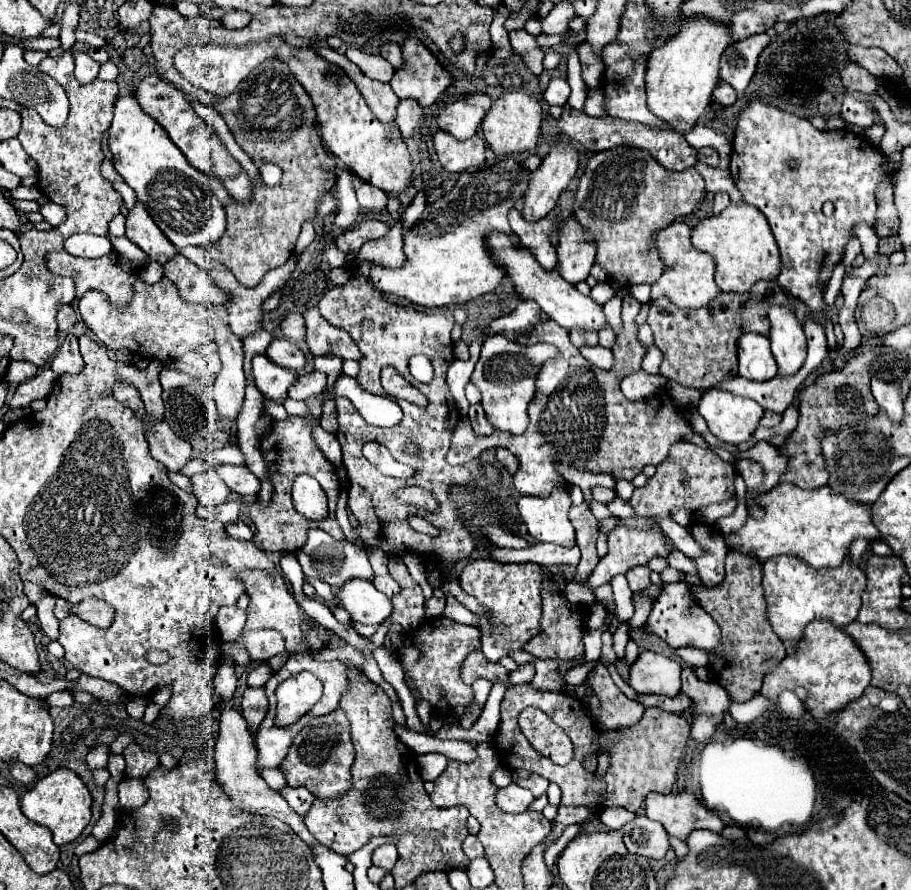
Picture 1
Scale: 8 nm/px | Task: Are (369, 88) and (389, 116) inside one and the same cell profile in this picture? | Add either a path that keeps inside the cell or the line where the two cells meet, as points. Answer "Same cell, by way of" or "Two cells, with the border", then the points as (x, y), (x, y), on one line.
Same cell, by way of (381, 110)

